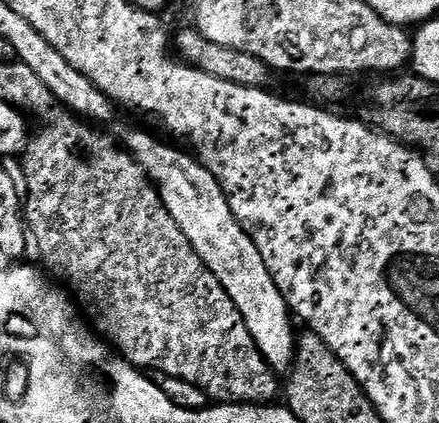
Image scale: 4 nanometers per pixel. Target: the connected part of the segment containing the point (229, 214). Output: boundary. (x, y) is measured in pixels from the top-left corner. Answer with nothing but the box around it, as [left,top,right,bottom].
[118,129,297,374]

